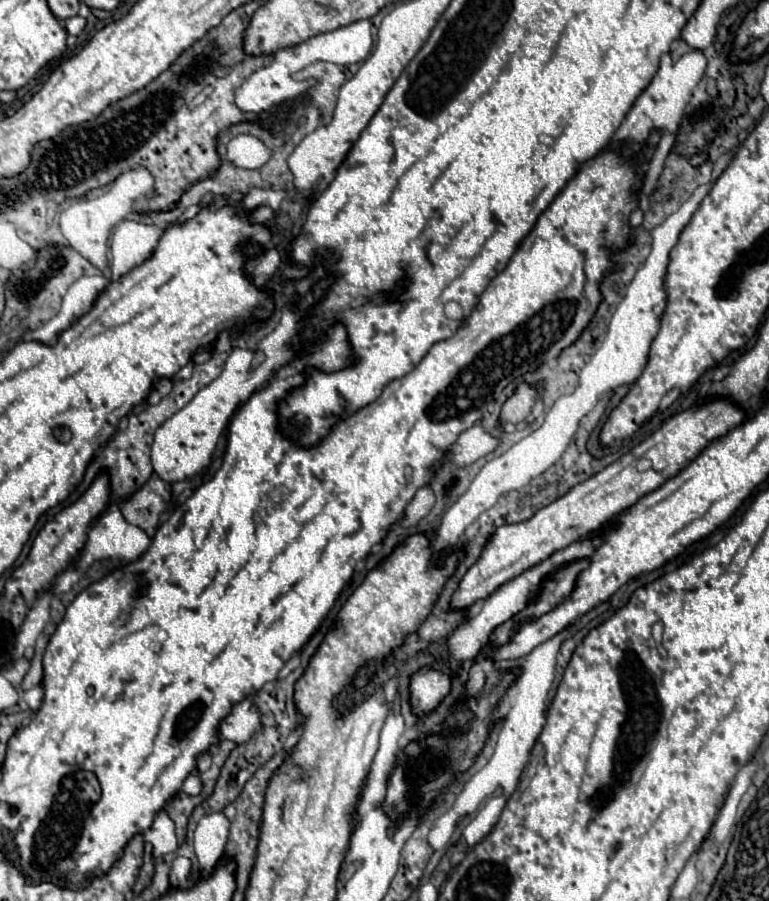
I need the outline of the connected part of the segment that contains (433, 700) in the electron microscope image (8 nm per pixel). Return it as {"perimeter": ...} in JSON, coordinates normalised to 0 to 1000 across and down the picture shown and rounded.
{"perimeter":[[[553,741],[534,752],[534,781],[540,792],[560,790],[586,766],[586,752],[581,746]]]}

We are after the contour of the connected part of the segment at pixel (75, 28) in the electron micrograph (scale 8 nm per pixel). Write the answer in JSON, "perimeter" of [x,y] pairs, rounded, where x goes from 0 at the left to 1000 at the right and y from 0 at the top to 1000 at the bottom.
{"perimeter":[[[95,18],[95,20],[90,20],[87,24],[85,24],[85,31],[87,31],[87,36],[92,38],[92,40],[103,40],[105,36],[108,36],[108,31],[111,31],[111,20],[105,20],[105,18]]]}

